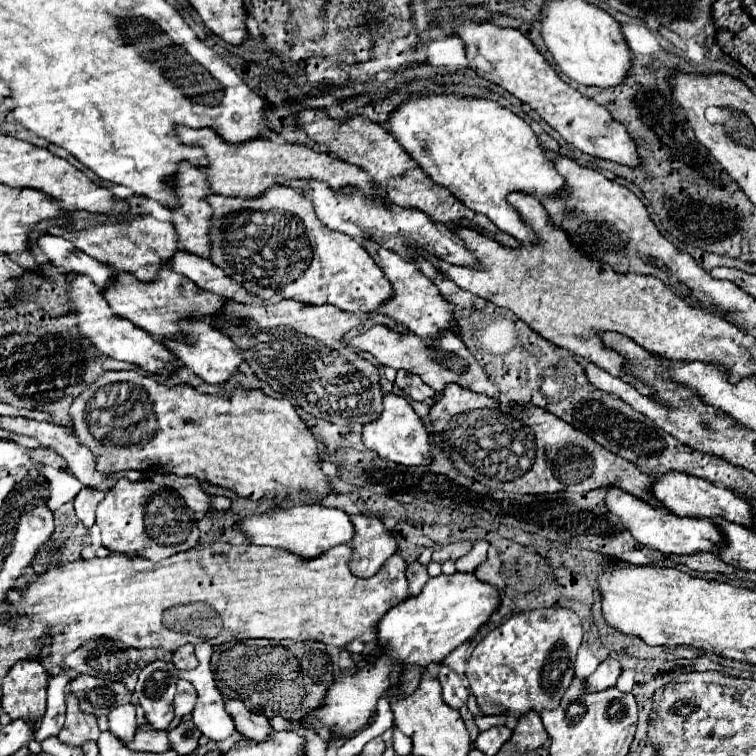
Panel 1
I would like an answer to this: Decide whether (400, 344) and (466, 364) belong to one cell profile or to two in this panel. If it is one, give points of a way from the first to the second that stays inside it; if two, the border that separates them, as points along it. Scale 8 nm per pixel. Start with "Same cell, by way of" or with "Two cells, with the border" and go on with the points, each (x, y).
Same cell, by way of (432, 354)

